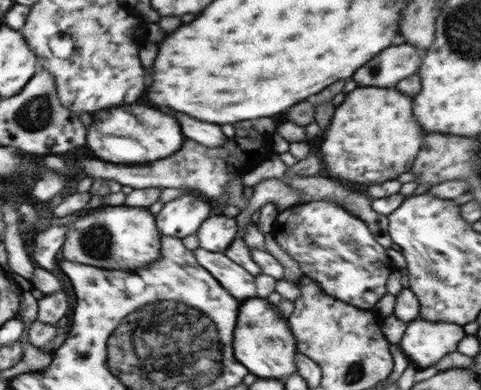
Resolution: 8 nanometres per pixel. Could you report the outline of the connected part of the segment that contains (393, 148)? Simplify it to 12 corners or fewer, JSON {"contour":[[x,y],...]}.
{"contour":[[351,90],[321,154],[363,186],[407,172],[423,142],[411,98]]}

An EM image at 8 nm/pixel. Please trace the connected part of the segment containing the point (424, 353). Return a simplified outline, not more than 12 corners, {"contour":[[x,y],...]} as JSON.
{"contour":[[415,319],[398,345],[416,368],[455,352],[463,327]]}

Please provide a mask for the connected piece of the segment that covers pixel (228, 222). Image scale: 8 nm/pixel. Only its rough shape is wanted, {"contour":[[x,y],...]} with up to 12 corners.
{"contour":[[216,213],[201,225],[199,246],[223,252],[233,244],[236,218]]}

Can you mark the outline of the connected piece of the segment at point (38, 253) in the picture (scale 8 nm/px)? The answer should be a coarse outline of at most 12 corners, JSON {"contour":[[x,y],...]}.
{"contour":[[65,225],[39,230],[33,245],[38,266],[66,275],[61,269]]}

